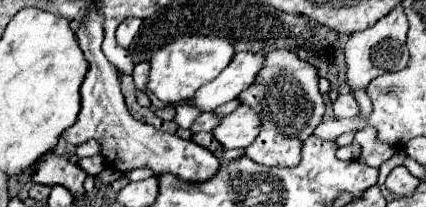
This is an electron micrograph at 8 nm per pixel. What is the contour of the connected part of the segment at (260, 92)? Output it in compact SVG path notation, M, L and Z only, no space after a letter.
M270 51L258 79L238 97L244 105L254 107L262 119L262 131L256 141L246 147L246 155L268 167L294 167L300 163L302 141L312 135L324 115L324 99L318 91L316 69L298 59L292 51Z

